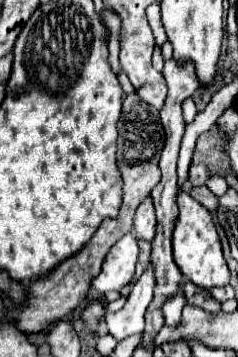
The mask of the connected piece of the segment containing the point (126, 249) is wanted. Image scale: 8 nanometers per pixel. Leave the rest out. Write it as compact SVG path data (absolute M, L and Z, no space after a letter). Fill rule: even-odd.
M125 233L107 253L103 261L101 273L93 281L93 289L99 293L107 293L111 289L121 289L127 283L131 283L135 273L135 263L139 255L139 245L135 243L133 233Z

